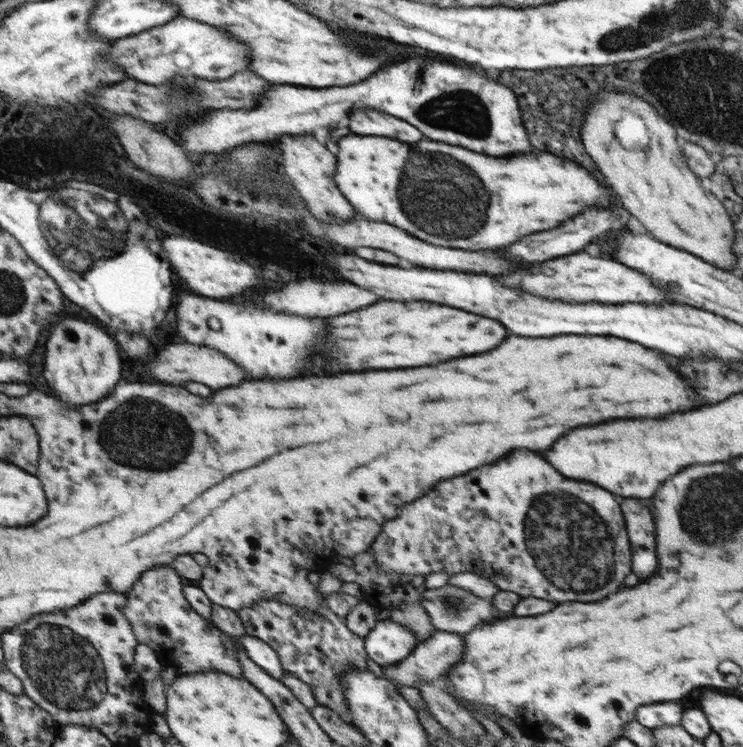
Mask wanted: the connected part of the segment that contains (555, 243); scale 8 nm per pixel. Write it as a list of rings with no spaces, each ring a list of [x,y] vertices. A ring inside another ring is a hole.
[[[593,208],[593,210],[583,212],[583,216],[575,216],[575,220],[567,220],[567,224],[561,224],[559,228],[553,228],[547,232],[537,232],[531,236],[523,236],[523,240],[519,240],[519,244],[513,244],[511,248],[501,248],[501,252],[507,252],[509,256],[513,256],[519,262],[543,262],[543,260],[551,260],[557,256],[573,254],[573,252],[581,250],[595,236],[609,230],[611,228],[609,218],[611,218],[609,210]]]

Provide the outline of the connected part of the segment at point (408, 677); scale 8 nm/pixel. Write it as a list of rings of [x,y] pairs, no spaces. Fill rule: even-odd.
[[[435,629],[435,632],[427,640],[423,640],[423,642],[418,643],[418,646],[415,646],[414,650],[406,656],[406,659],[400,660],[397,664],[381,666],[381,672],[387,680],[392,679],[400,685],[417,688],[417,685],[423,681],[437,682],[437,677],[445,675],[445,672],[448,672],[453,664],[457,664],[461,660],[463,650],[465,650],[463,638],[459,634]]]

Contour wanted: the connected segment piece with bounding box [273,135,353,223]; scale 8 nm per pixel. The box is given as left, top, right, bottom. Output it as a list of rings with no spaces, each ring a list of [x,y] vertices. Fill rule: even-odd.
[[[283,135],[283,138],[273,141],[281,157],[283,172],[291,184],[306,200],[309,214],[327,223],[343,223],[353,214],[347,198],[339,192],[335,184],[337,158],[325,144],[321,144],[313,135]]]

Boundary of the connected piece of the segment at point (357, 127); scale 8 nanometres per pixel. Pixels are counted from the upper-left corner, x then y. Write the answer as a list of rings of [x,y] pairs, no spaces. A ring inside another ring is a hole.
[[[355,108],[355,112],[351,112],[349,116],[349,126],[347,126],[353,134],[361,134],[361,136],[385,136],[385,138],[393,138],[393,140],[403,140],[403,142],[417,142],[421,140],[421,134],[417,128],[413,128],[411,124],[393,118],[385,112],[377,112],[371,108]]]

